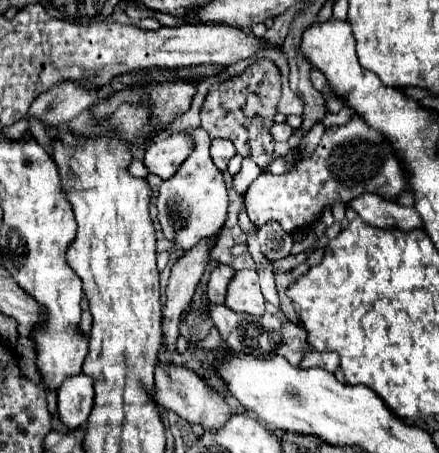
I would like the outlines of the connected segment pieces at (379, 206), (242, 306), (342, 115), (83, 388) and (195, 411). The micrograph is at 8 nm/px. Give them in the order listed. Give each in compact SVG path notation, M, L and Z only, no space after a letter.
M364 193L362 197L352 199L348 207L374 227L398 227L402 231L422 227L422 219L412 207L400 207L392 201L384 201L376 193Z
M242 269L234 275L228 285L226 307L236 313L248 313L256 317L262 317L266 313L266 301L260 293L258 273L254 269Z
M342 107L338 113L330 113L330 117L324 117L322 123L326 127L340 127L340 125L346 125L350 117L352 117L352 113L346 111L346 107Z
M80 373L68 377L58 389L58 415L70 429L84 427L94 401L94 381L90 375Z
M162 361L156 363L154 389L152 389L150 397L152 397L152 401L156 405L162 405L164 409L174 411L178 417L182 417L182 419L186 419L190 423L198 423L202 427L224 425L230 415L238 413L238 409L230 409L230 405L226 403L224 397L212 393L196 373L192 373L190 369L184 369L184 367L162 363Z

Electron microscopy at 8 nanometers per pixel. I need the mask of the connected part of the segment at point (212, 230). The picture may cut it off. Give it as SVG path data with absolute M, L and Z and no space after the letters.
M186 129L186 135L194 141L192 153L186 157L180 169L160 185L156 199L162 231L182 251L188 251L202 237L216 235L226 221L226 207L228 207L226 185L222 181L220 171L212 165L212 157L208 153L212 139L202 129Z

